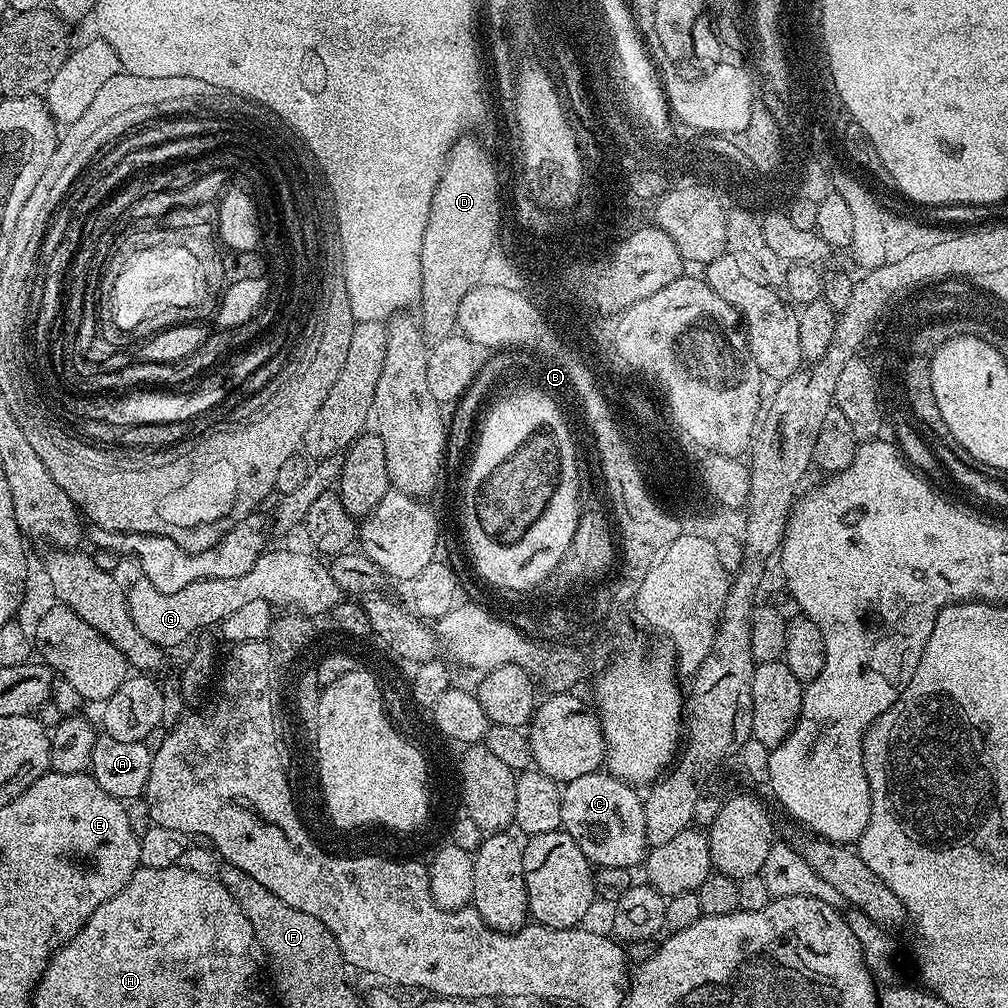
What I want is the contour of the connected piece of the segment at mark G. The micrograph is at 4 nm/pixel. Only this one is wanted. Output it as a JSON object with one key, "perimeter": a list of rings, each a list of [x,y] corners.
{"perimeter":[[[265,550],[255,566],[239,578],[190,582],[190,586],[177,592],[161,590],[151,579],[139,578],[127,589],[130,616],[142,638],[150,638],[159,648],[171,650],[186,643],[195,632],[211,624],[219,625],[229,619],[230,614],[258,598],[274,603],[295,603],[296,608],[307,612],[331,613],[342,602],[340,587],[334,582],[331,567],[319,555],[308,552]]]}

